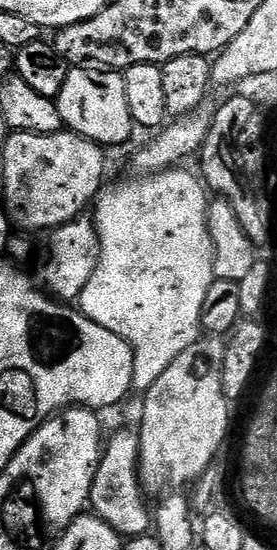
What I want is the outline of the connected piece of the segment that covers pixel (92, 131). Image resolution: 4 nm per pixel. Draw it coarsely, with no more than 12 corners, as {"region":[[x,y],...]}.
{"region":[[68,71],[64,125],[94,144],[123,144],[133,121],[123,72]]}

